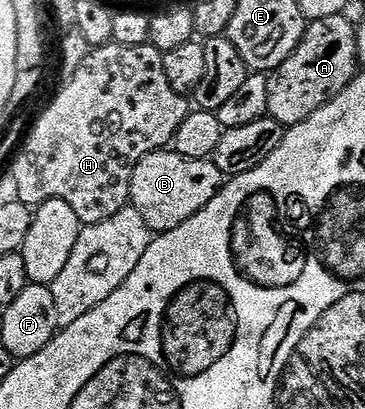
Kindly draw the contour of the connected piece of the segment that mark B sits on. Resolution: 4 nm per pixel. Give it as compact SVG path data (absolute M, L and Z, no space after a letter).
M171 150L151 152L146 154L146 158L142 158L142 162L138 162L138 166L134 166L134 178L130 182L130 194L132 195L130 204L138 210L138 214L142 214L142 222L146 222L146 226L153 234L169 232L182 226L182 222L194 218L198 210L206 207L220 193L225 183L226 177L218 170L215 159L182 158L182 154Z

